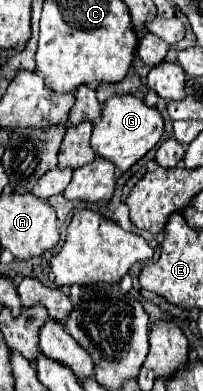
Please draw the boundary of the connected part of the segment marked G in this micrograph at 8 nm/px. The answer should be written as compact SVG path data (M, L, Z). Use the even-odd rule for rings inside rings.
M115 94L103 104L101 120L93 126L91 144L95 154L111 160L119 170L131 168L139 158L143 158L163 136L163 116L159 108L147 106L135 94Z

